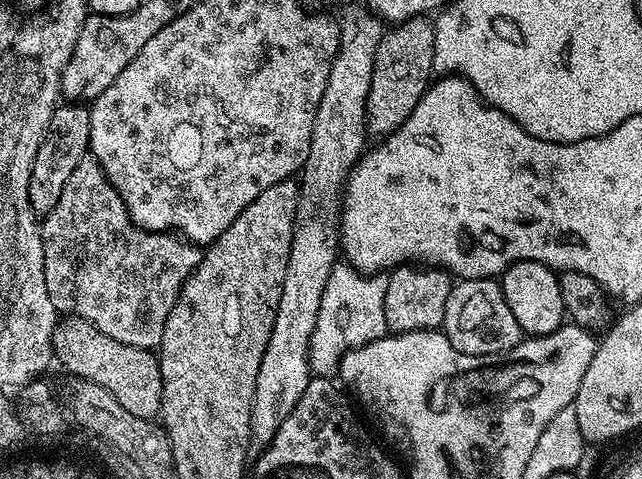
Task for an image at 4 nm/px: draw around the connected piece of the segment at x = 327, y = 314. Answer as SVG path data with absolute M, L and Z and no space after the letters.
M338 262L332 267L326 290L322 290L322 306L310 349L310 368L317 377L335 377L340 359L347 352L389 335L384 309L387 285L383 275L358 272L347 262Z

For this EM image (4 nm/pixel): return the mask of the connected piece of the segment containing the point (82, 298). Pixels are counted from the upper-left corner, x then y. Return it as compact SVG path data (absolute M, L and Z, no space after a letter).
M86 155L62 190L62 198L43 217L40 237L44 247L46 294L54 302L57 313L90 322L102 334L126 346L159 349L166 318L180 296L182 286L200 264L201 249L189 240L170 232L148 232L130 218L118 190L106 178L102 166Z

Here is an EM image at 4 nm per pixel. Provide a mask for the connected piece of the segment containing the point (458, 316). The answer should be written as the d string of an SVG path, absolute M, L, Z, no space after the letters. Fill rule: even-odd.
M492 278L453 283L450 298L446 298L442 331L459 352L485 358L495 358L509 352L522 339L518 321L510 306L506 306L499 283Z

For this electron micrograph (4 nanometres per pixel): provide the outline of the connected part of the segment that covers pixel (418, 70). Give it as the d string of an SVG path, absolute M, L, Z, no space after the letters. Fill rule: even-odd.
M415 16L401 24L389 27L382 42L378 42L378 54L374 58L374 78L370 78L370 94L366 98L367 131L376 138L389 136L410 114L424 96L428 85L433 83L434 34L433 21Z

